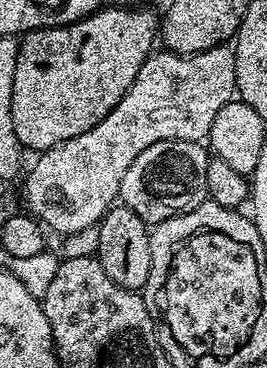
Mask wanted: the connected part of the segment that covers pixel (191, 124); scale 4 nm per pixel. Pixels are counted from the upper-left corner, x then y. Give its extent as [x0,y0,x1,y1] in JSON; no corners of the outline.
[24,45,236,236]

